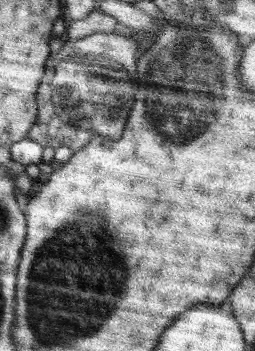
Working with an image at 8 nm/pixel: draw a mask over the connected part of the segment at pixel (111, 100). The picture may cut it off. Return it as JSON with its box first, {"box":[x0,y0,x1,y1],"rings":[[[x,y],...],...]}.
{"box":[27,33,140,151],"rings":[[[96,33],[78,40],[65,40],[60,52],[52,54],[46,62],[46,74],[38,88],[38,117],[27,138],[38,141],[42,146],[60,148],[68,146],[74,151],[86,146],[94,135],[106,136],[116,140],[124,132],[126,118],[134,104],[136,94],[136,58],[140,56],[140,47],[135,37],[116,33]]]}

